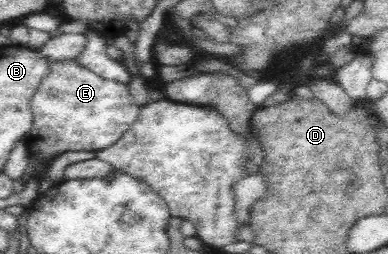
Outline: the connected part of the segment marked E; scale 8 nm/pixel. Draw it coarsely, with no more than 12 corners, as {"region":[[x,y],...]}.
{"region":[[47,60],[22,139],[38,193],[68,151],[100,151],[138,119],[128,84]]}

